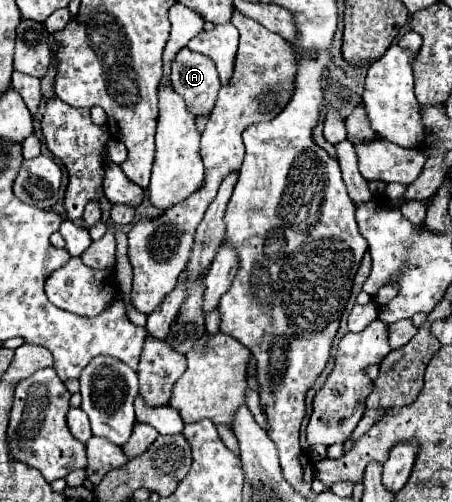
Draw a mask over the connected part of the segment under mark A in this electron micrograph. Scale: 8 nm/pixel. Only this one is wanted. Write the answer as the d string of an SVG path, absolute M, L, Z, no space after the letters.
M182 47L172 61L170 81L196 117L208 115L214 109L220 79L210 57Z

